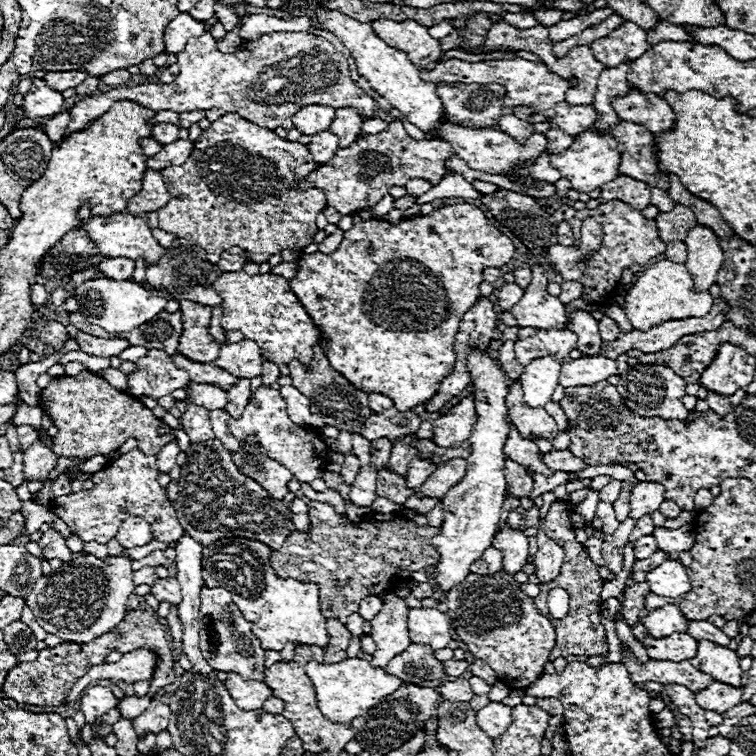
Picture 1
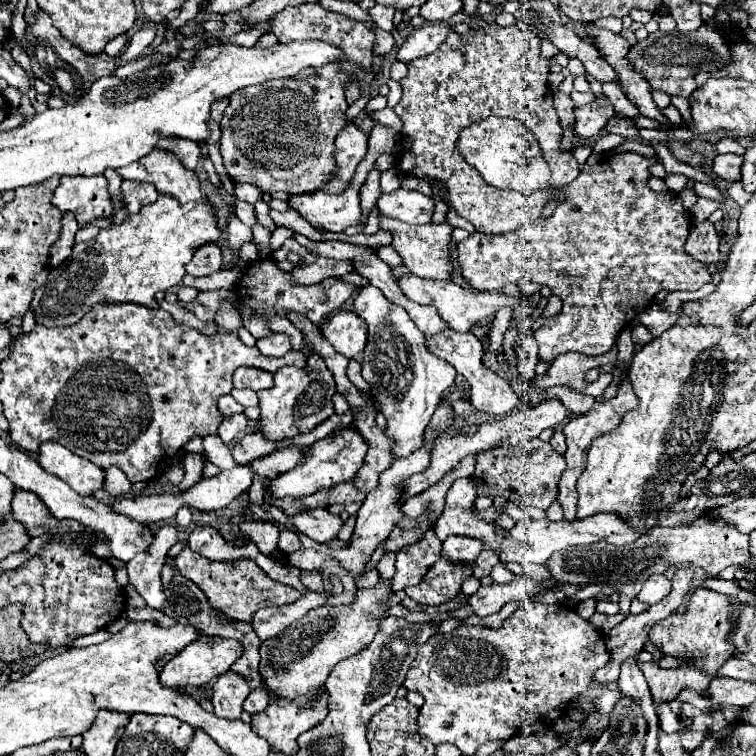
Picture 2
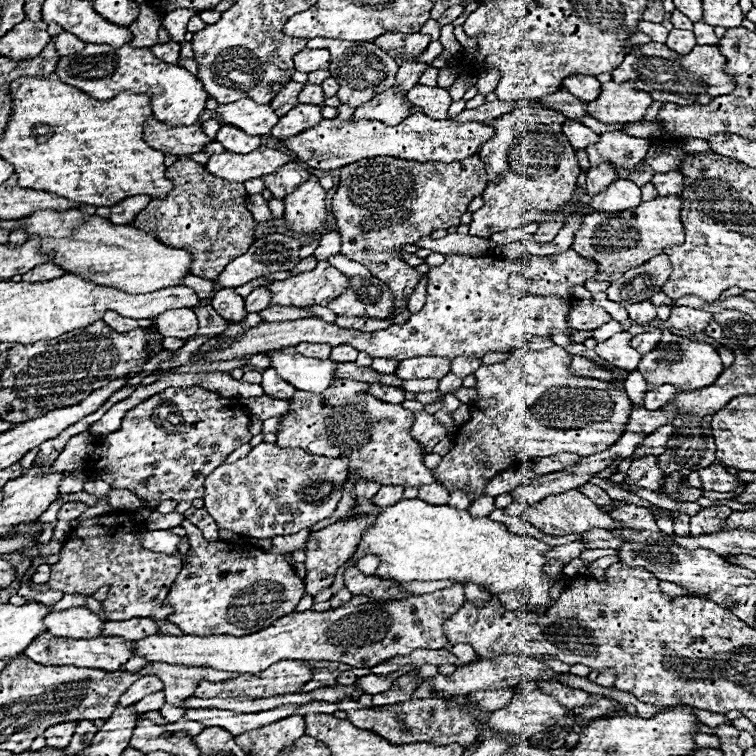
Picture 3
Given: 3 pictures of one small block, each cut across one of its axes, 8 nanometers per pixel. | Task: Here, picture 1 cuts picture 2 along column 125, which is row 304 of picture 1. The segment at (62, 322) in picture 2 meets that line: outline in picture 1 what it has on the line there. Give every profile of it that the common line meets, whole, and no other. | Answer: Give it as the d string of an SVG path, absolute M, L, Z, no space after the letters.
M226 272L214 282L214 290L222 298L222 328L238 330L244 338L256 342L260 352L274 364L288 364L292 360L310 366L314 358L314 346L320 344L322 332L312 322L306 308L300 304L290 284L282 276L258 274L250 276L246 272Z

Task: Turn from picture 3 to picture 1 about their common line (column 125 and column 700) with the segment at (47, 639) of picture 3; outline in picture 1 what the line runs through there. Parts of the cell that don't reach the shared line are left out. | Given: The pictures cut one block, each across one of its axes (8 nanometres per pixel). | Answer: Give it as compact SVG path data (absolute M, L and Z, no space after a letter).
M698 640L698 652L690 660L692 666L710 674L716 682L724 682L730 686L742 686L742 670L738 664L738 656L734 650L718 646L710 640Z

